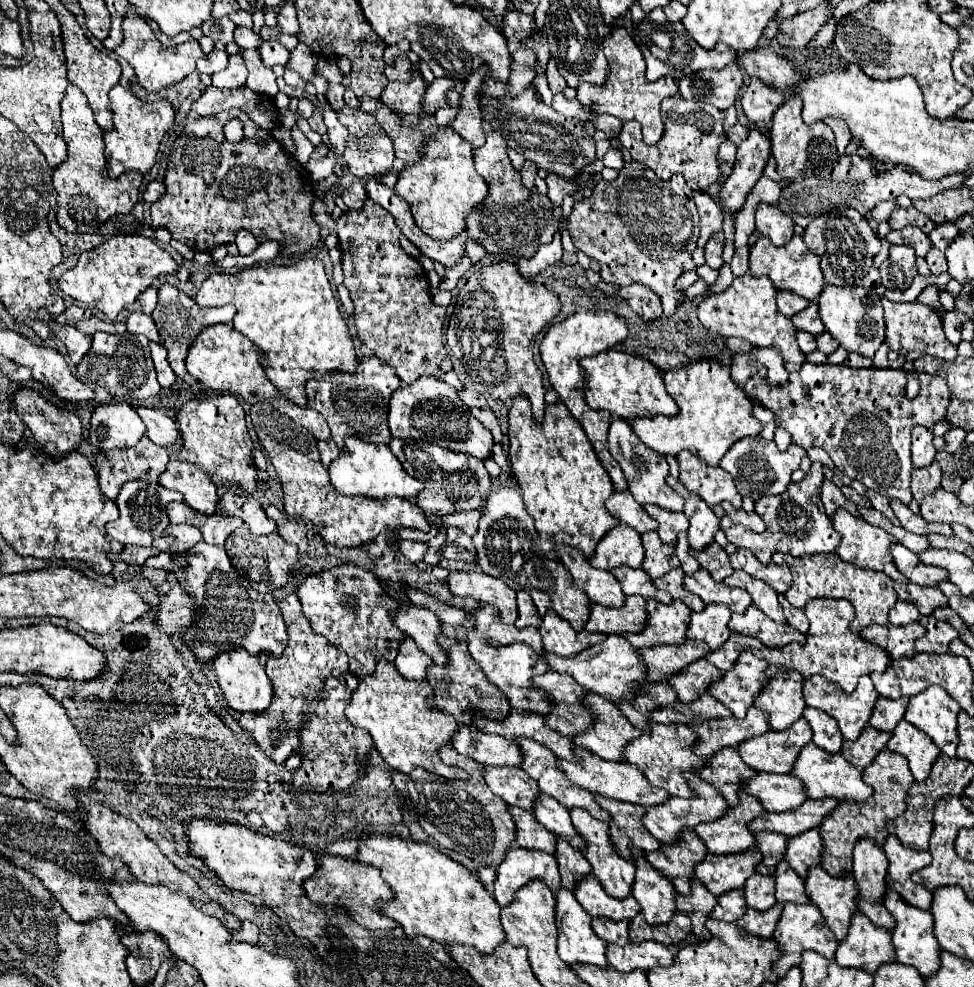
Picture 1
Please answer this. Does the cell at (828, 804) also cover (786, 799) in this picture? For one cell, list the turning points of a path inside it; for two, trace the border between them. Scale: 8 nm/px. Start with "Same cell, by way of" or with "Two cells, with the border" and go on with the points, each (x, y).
Two cells, with the border (764, 811), (775, 813), (792, 811), (799, 807), (799, 805), (802, 805), (808, 798)

